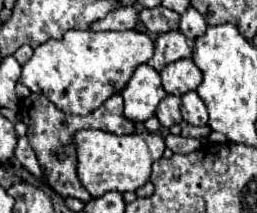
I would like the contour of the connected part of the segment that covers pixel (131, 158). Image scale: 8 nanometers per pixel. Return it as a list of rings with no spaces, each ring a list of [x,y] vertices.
[[[84,129],[76,133],[78,143],[78,177],[90,195],[102,197],[108,191],[136,191],[150,181],[150,167],[164,155],[164,139],[158,133],[114,135],[106,131]]]

